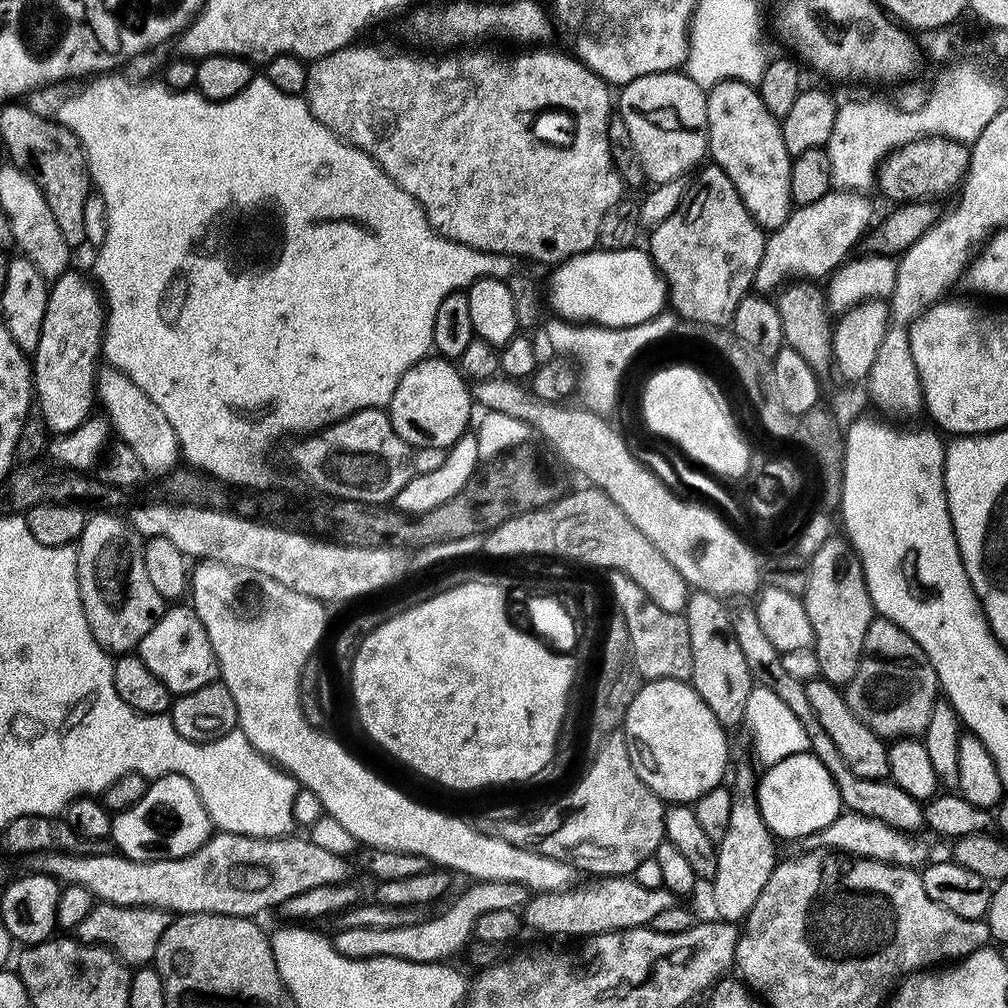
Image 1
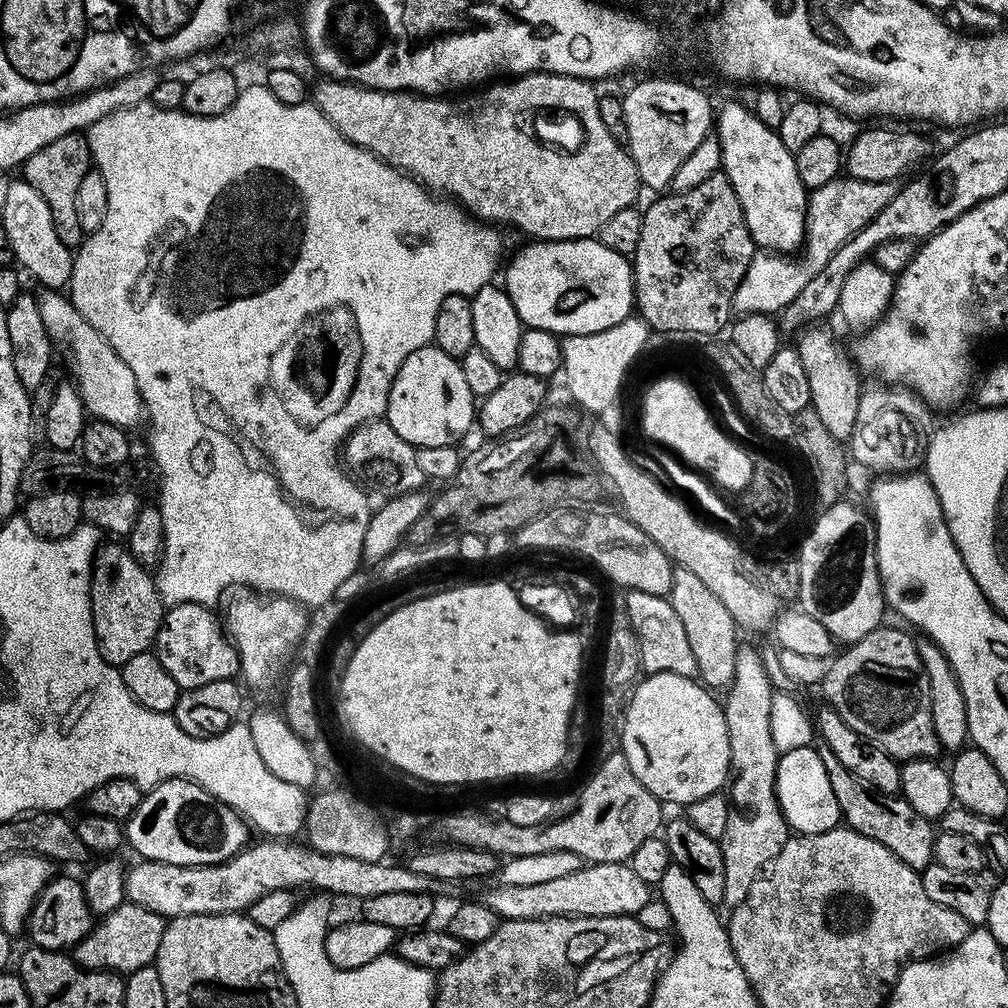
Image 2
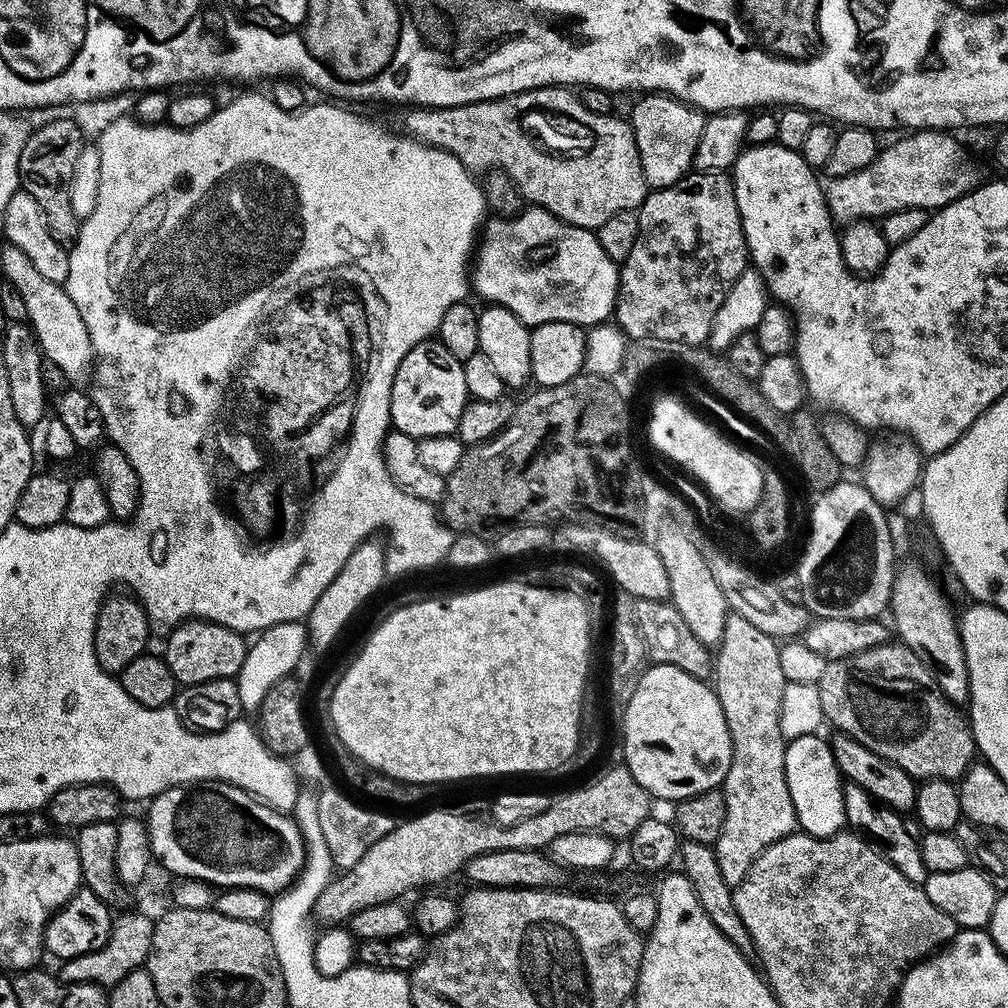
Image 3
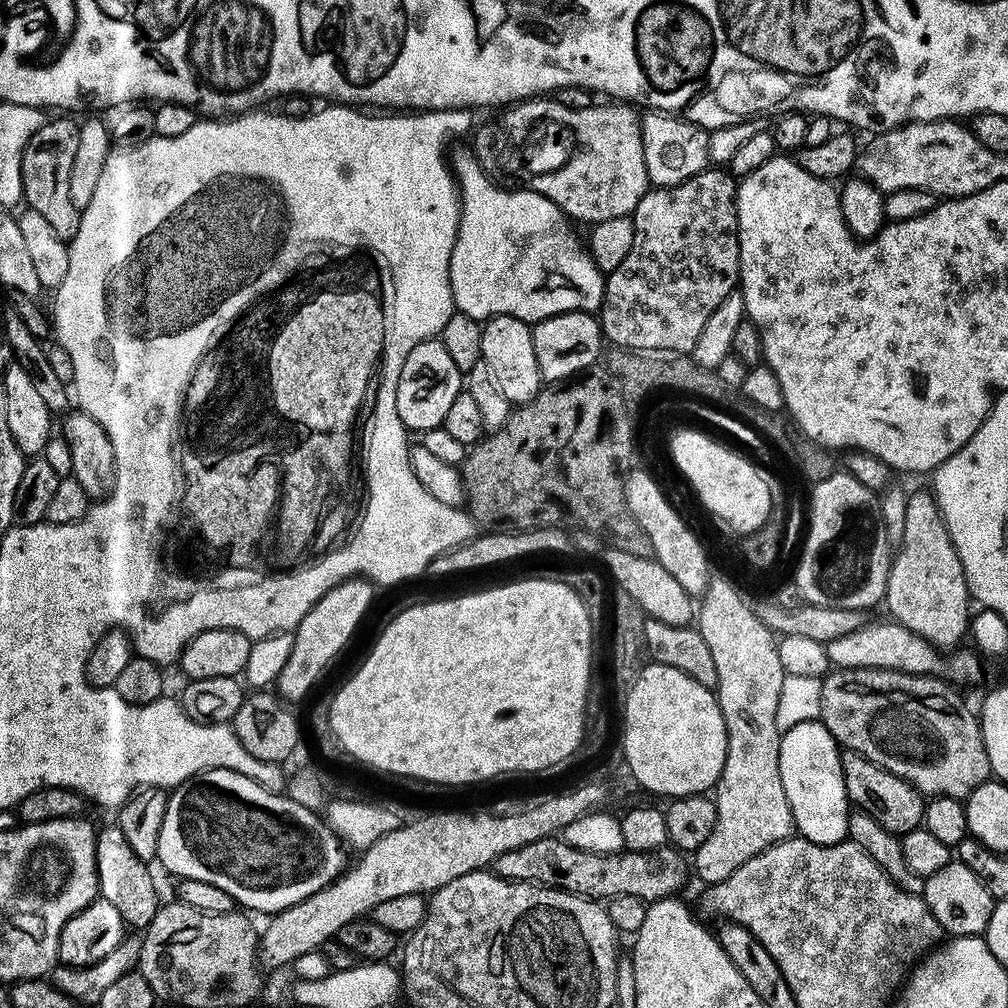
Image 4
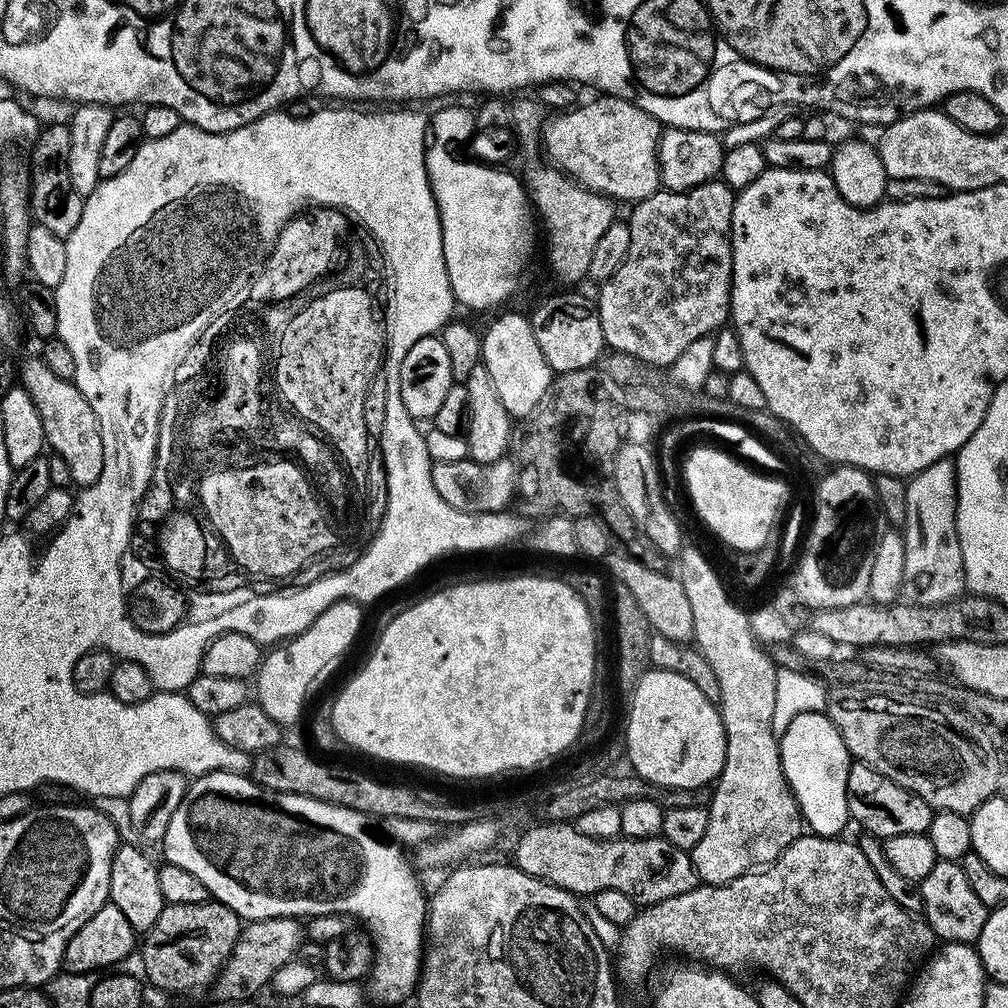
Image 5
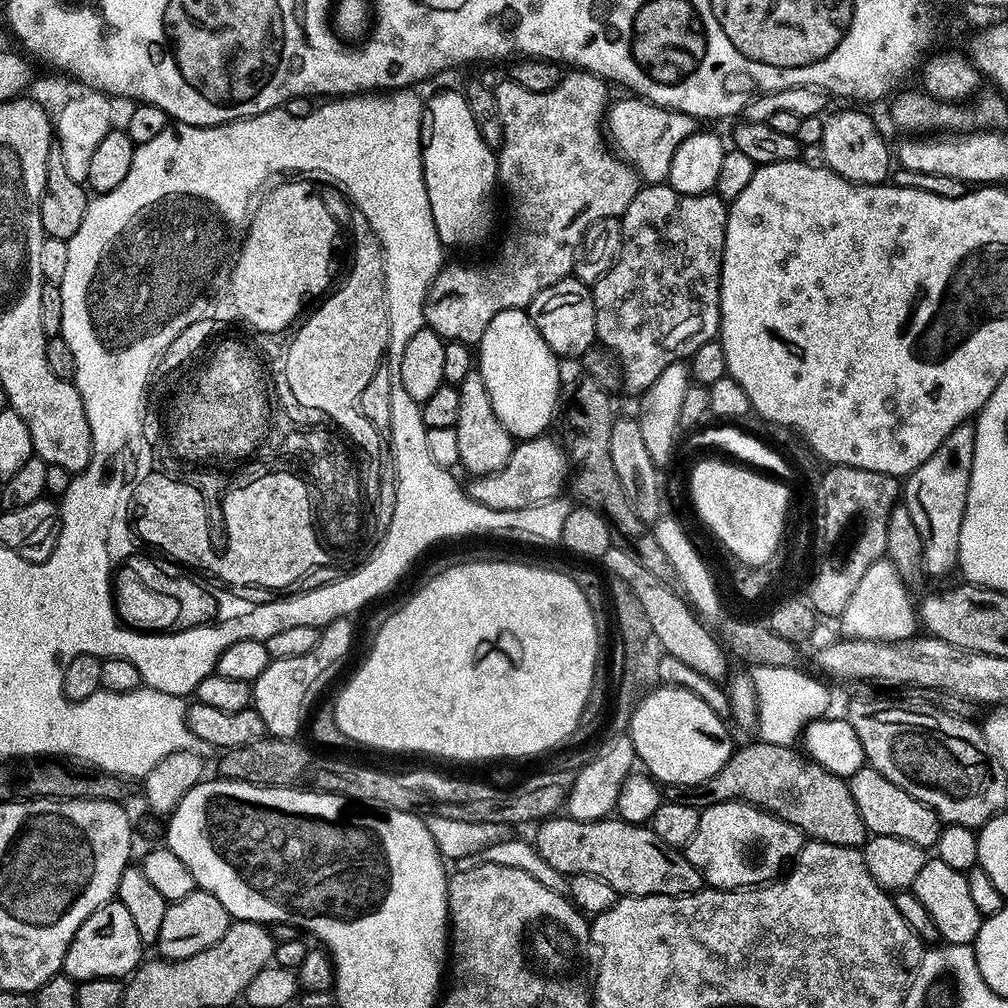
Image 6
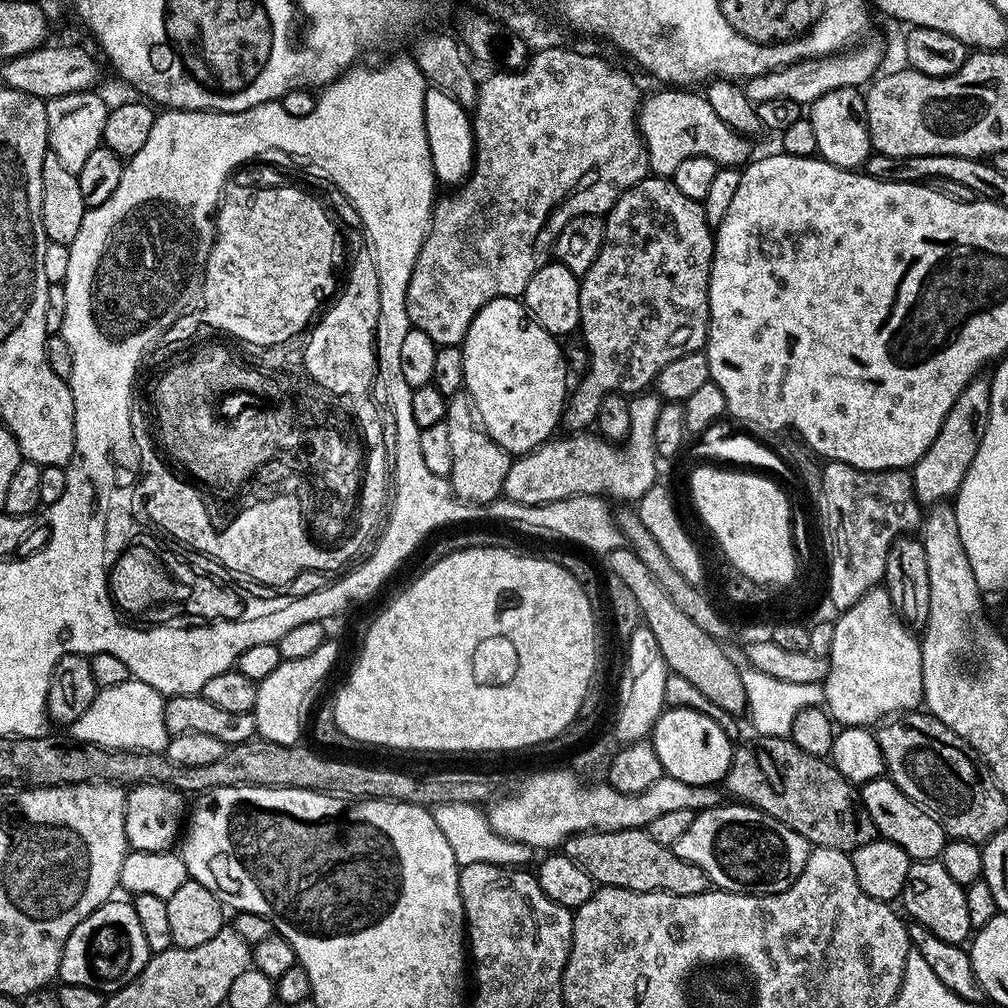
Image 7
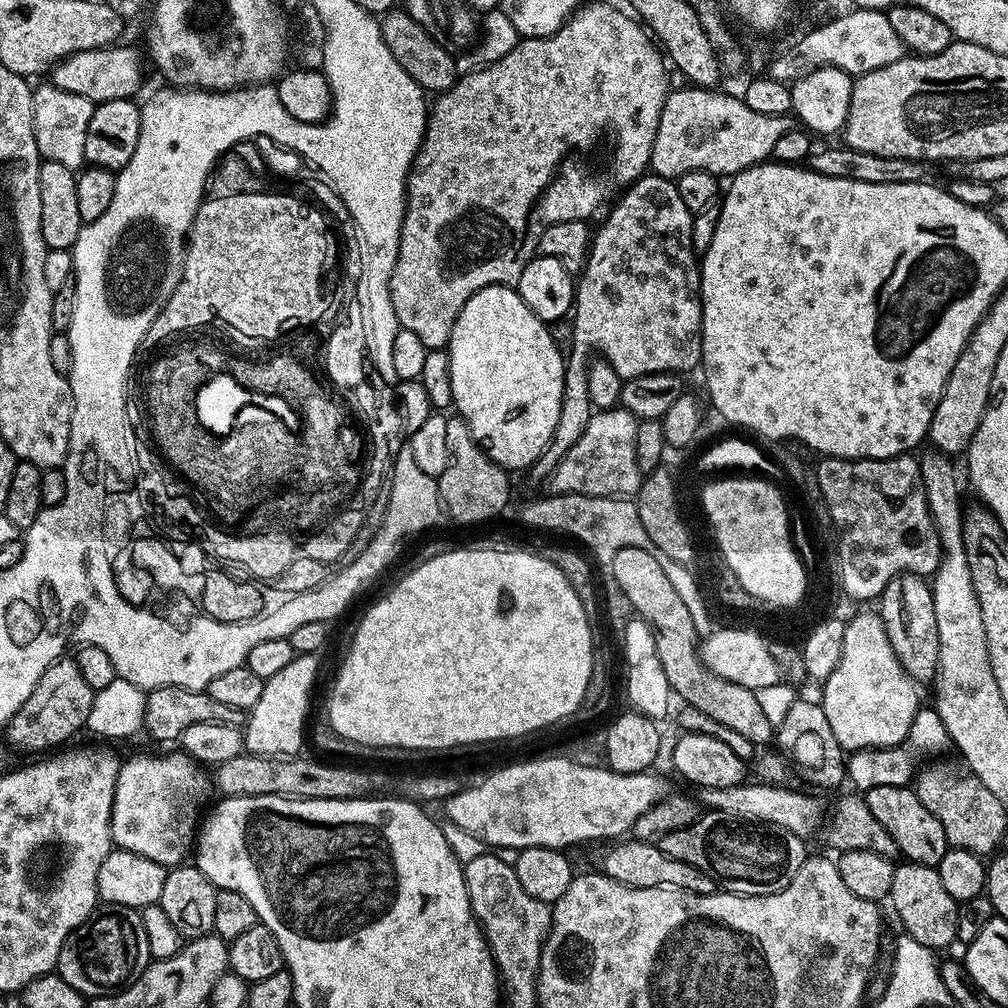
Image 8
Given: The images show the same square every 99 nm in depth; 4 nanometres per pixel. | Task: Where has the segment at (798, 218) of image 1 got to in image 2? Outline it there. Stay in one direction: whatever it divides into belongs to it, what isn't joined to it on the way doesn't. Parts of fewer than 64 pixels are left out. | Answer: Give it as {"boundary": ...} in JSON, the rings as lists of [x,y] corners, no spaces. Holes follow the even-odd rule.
{"boundary":[[[837,178],[826,182],[826,186],[811,189],[802,251],[795,258],[767,250],[757,251],[750,266],[746,266],[746,274],[742,274],[742,282],[738,282],[738,290],[734,290],[733,313],[745,316],[780,314],[822,270],[822,266],[826,266],[826,262],[834,258],[837,250],[895,198],[897,191],[897,185],[892,182],[862,182],[851,178]]]}

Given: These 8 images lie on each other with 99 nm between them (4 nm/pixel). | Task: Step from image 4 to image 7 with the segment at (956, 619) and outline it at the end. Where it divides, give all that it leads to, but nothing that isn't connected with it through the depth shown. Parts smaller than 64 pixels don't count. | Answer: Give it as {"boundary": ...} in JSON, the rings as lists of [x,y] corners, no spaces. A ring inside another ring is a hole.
{"boundary":[[[981,374],[969,382],[966,390],[958,394],[958,402],[950,406],[950,414],[946,414],[946,422],[942,422],[938,438],[930,442],[930,450],[926,450],[926,454],[922,454],[920,461],[911,469],[912,485],[916,491],[916,499],[921,505],[939,505],[955,497],[960,491],[962,482],[970,470],[970,462],[974,462],[974,454],[978,454],[978,446],[982,446],[982,434],[986,434],[986,426],[990,422],[991,393],[991,379]]]}

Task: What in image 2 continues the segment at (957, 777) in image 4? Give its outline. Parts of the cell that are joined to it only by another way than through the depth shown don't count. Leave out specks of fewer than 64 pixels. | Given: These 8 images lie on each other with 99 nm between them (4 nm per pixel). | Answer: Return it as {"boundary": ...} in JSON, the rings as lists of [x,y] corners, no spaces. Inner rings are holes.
{"boundary":[[[881,626],[866,634],[857,644],[847,645],[844,653],[836,661],[829,663],[824,678],[820,681],[819,691],[824,691],[823,703],[833,708],[868,744],[878,746],[890,754],[897,762],[907,762],[917,758],[932,758],[941,751],[938,738],[935,736],[934,722],[931,720],[931,702],[928,699],[927,671],[920,660],[917,645],[903,632],[905,629]]]}

